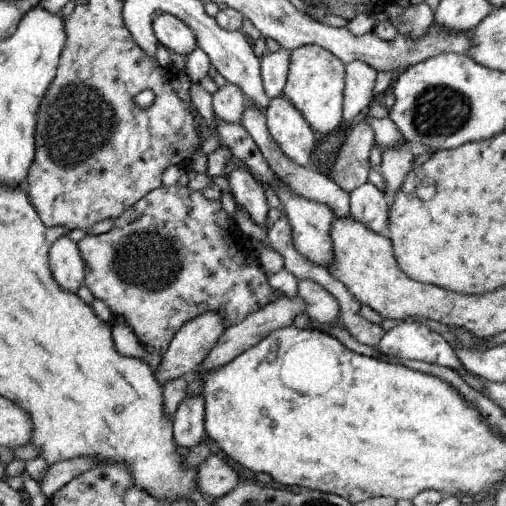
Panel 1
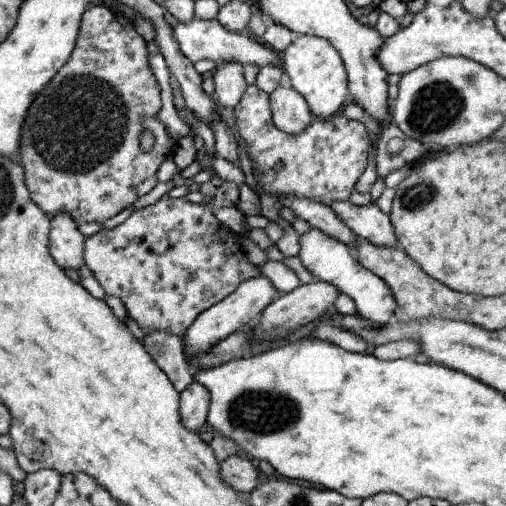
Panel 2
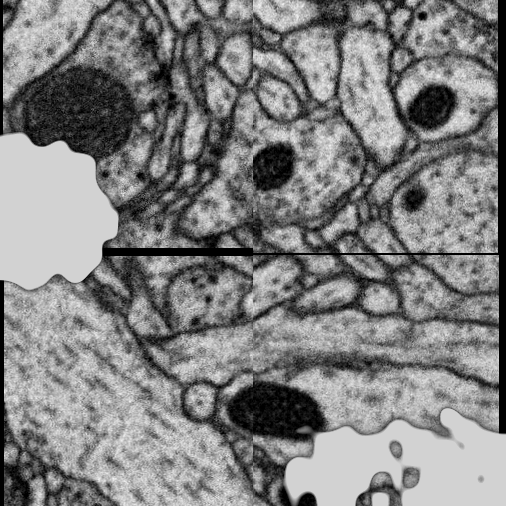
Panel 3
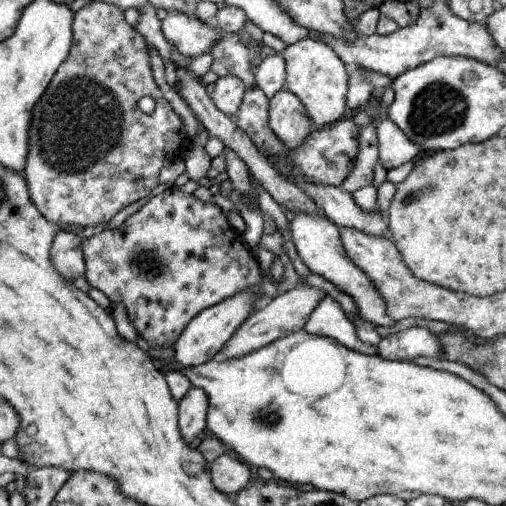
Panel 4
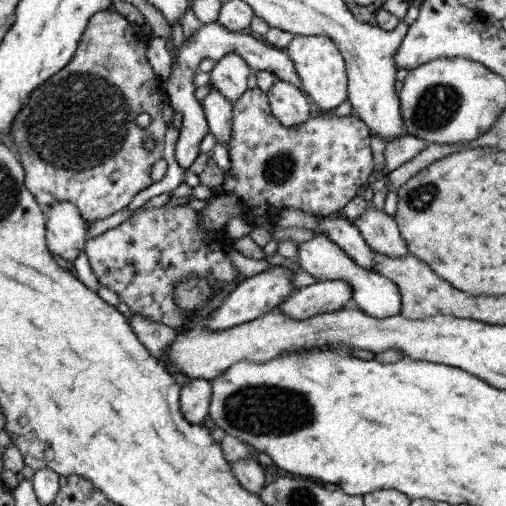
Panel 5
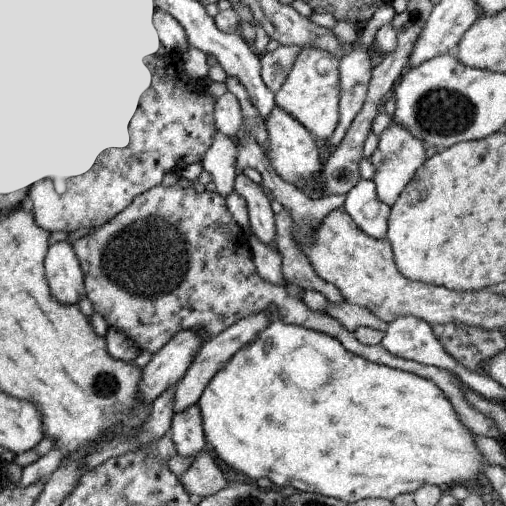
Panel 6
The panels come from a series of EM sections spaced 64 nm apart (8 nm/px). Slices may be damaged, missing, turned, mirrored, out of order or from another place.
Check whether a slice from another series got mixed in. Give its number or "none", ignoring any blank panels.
none

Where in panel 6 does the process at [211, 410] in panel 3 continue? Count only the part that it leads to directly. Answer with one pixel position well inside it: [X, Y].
[187, 434]

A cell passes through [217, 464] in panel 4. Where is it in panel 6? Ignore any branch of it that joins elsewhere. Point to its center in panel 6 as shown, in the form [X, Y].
[204, 478]

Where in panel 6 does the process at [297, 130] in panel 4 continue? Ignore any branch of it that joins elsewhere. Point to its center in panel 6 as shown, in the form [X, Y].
[293, 153]

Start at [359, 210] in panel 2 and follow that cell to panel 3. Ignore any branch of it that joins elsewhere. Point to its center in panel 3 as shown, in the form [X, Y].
[380, 238]

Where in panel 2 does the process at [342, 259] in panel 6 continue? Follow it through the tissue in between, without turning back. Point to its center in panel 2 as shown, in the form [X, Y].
[417, 296]

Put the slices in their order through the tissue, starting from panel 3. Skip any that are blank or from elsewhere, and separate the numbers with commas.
3, 5, 2, 4, 1, 6

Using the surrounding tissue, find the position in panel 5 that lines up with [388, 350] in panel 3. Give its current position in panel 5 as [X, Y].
[395, 349]

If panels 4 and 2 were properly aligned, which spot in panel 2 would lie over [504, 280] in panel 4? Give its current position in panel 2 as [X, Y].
[504, 280]

